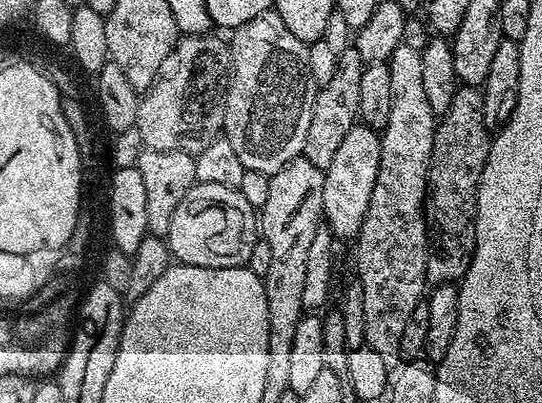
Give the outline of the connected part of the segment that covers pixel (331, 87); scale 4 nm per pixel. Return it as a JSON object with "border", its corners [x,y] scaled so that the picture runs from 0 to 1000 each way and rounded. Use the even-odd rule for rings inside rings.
{"border":[[[646,117],[622,134],[618,189],[601,211],[585,223],[581,266],[574,266],[574,315],[566,315],[566,345],[559,385],[581,414],[600,422],[611,414],[611,395],[618,395],[627,357],[633,355],[640,325],[662,300],[662,196],[675,154],[668,151],[657,117]]]}

